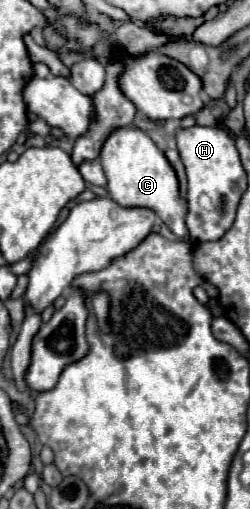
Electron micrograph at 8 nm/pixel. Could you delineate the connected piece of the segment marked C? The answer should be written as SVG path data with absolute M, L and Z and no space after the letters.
M140 128L112 130L100 150L100 164L108 178L106 188L112 200L122 206L144 206L154 210L174 234L188 240L188 228L184 222L186 202L180 196L176 172L146 132L142 132Z

